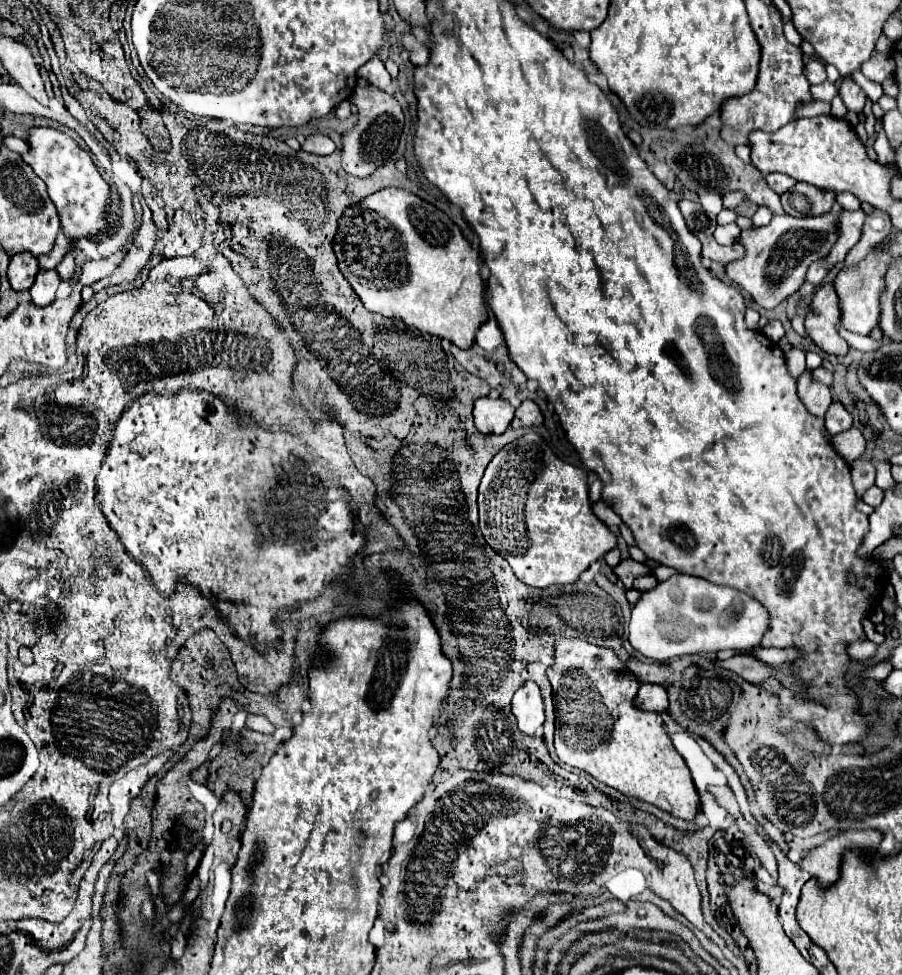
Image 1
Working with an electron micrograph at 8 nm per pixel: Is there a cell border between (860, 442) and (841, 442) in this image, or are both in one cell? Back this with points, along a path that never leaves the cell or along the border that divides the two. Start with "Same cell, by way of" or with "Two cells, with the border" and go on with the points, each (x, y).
Same cell, by way of (851, 440)

